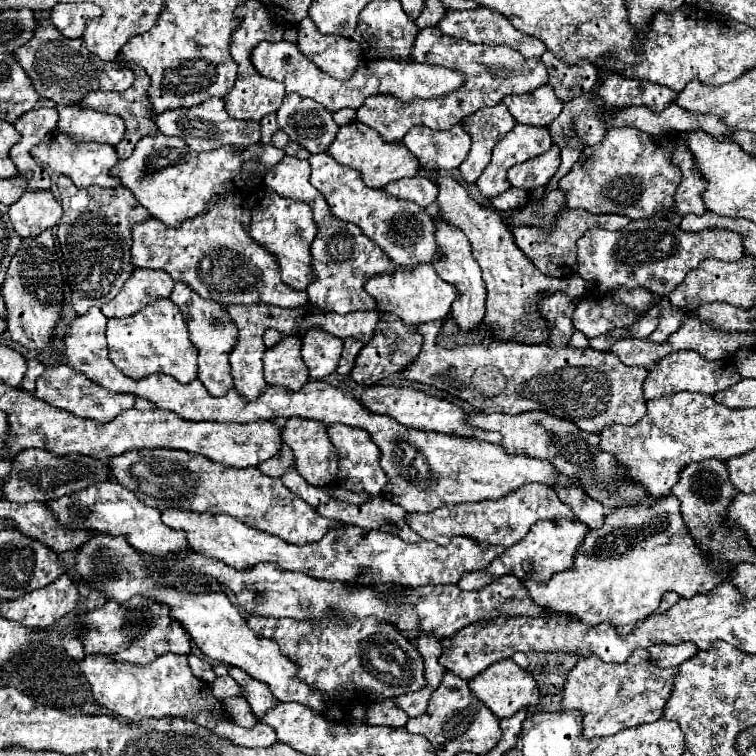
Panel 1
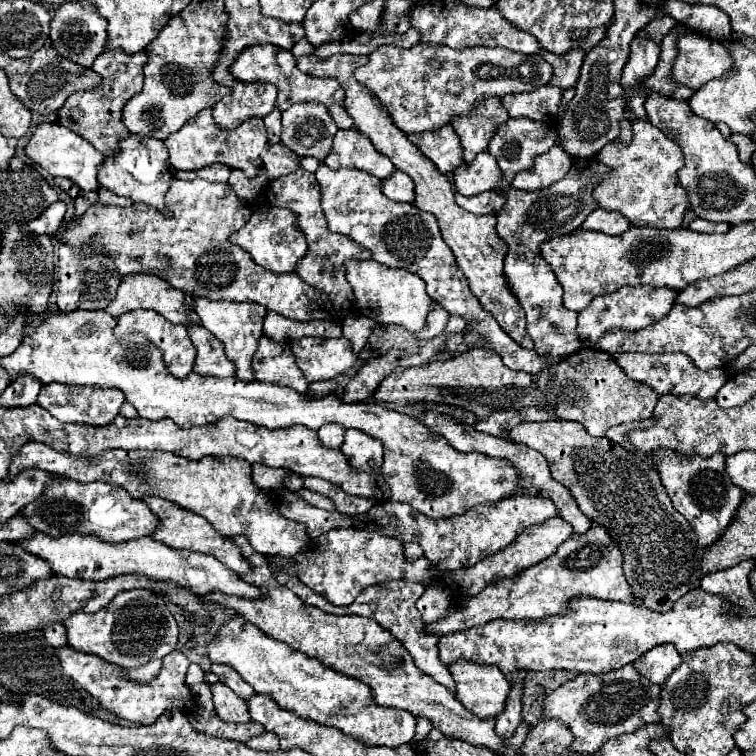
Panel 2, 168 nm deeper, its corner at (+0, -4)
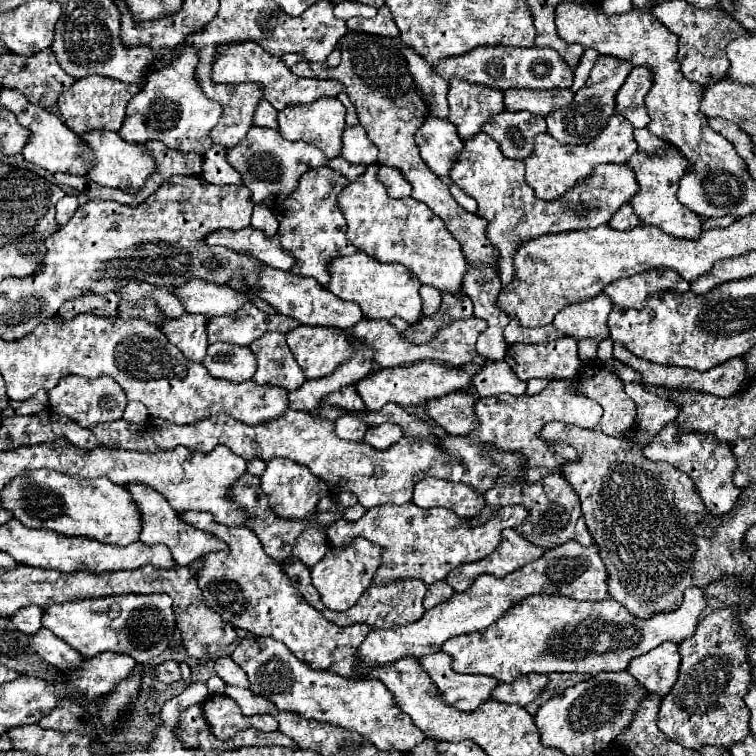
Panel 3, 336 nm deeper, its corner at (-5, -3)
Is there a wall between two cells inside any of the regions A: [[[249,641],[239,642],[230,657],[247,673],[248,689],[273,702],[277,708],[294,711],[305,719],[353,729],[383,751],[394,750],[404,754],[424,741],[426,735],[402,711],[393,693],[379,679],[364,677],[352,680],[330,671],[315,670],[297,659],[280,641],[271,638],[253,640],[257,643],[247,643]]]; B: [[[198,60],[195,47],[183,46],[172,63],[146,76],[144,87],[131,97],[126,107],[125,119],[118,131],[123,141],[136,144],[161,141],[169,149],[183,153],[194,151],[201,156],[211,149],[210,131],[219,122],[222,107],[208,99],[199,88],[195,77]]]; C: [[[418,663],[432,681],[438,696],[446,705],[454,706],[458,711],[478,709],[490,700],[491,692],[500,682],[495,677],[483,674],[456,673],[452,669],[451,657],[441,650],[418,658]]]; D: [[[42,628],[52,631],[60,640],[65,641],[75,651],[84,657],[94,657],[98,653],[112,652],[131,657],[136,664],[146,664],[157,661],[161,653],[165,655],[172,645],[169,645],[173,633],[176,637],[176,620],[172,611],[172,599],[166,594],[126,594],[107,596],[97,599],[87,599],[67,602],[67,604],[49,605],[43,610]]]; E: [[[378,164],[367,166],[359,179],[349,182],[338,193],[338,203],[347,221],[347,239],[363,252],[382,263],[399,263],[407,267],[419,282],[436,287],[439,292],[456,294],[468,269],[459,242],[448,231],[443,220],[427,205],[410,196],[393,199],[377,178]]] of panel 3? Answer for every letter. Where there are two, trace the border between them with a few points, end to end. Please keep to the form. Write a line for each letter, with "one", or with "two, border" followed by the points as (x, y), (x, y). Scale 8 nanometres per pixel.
A: one
B: one
C: one
D: one
E: one

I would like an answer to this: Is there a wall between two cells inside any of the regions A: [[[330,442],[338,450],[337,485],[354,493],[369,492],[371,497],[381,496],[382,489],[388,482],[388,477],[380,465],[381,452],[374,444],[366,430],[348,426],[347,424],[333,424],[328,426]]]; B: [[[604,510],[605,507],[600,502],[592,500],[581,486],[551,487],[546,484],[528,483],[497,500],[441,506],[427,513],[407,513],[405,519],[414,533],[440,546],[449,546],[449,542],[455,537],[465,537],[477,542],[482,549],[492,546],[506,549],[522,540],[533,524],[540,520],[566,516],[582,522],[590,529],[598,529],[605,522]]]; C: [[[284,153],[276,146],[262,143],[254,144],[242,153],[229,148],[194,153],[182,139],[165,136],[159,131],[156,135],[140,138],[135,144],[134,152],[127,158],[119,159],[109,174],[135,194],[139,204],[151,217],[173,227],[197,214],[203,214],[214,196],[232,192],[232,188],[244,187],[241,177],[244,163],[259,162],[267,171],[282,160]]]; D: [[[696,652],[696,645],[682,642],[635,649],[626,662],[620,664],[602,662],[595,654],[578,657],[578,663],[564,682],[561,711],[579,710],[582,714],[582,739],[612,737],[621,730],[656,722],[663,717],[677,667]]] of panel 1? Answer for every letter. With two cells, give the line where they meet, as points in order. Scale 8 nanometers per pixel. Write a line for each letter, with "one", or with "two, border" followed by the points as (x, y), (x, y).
A: one
B: two, border (553, 487), (552, 489), (558, 499), (571, 510), (574, 518)
C: one
D: two, border (647, 649), (646, 656), (656, 665), (663, 668), (676, 667)

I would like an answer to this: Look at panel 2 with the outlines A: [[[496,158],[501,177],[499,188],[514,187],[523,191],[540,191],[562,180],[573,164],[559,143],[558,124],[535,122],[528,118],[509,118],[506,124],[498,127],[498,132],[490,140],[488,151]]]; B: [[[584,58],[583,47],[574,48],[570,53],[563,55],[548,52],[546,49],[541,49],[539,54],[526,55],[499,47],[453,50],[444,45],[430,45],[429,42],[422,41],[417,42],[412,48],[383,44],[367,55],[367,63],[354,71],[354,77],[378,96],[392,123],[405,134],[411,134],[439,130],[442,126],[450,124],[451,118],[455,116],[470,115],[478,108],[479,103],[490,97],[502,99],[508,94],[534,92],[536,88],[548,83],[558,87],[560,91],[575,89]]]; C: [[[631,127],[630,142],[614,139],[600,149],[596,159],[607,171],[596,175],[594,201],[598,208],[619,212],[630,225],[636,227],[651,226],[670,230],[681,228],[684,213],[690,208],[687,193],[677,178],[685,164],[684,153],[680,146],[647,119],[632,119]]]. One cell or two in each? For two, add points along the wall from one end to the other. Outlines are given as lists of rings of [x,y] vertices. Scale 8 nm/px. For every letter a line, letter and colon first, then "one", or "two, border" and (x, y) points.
A: two, border (559, 143), (540, 153), (527, 169), (522, 169), (511, 180), (511, 186)
B: two, border (539, 53), (552, 68), (549, 82)
C: one

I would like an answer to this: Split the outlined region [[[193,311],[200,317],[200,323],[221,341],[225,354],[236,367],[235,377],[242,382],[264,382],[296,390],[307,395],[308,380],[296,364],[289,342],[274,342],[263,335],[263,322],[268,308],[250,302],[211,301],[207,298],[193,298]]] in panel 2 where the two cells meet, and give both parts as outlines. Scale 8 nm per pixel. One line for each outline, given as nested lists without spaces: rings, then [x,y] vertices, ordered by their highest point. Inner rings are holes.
[[[193,298],[193,303],[193,311],[200,317],[200,323],[223,343],[226,357],[236,367],[235,377],[242,382],[254,382],[256,377],[251,361],[258,348],[258,339],[263,336],[263,322],[268,308],[250,302],[211,301],[207,298]]]
[[[261,336],[251,366],[259,382],[291,388],[303,395],[308,393],[308,380],[298,368],[289,342],[274,342]]]

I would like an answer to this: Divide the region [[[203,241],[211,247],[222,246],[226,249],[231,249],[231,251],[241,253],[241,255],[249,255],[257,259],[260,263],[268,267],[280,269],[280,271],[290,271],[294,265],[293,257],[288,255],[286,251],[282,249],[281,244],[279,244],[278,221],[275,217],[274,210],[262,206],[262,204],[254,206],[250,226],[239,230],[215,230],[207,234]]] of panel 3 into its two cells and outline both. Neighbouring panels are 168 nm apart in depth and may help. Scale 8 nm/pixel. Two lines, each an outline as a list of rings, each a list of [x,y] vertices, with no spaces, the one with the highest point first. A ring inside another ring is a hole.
[[[262,204],[254,206],[250,226],[254,229],[264,231],[267,238],[272,238],[275,234],[278,234],[278,221],[274,210],[262,206]]]
[[[251,226],[239,230],[215,230],[207,234],[203,241],[211,247],[222,246],[241,255],[249,255],[260,263],[280,271],[290,271],[294,265],[293,257],[279,244],[279,234],[267,238],[264,231]]]

